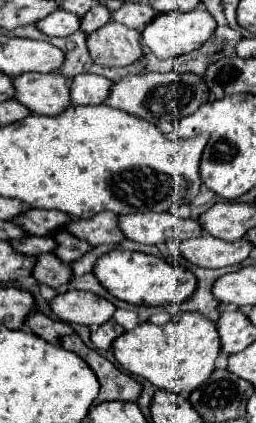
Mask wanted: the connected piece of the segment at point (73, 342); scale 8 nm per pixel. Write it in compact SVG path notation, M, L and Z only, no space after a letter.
M75 333L73 335L65 335L61 339L63 349L73 351L75 355L79 355L97 375L99 379L99 395L95 399L95 403L103 403L103 401L135 401L141 393L141 385L121 373L113 363L109 363L105 357L101 357L97 351L89 349Z

